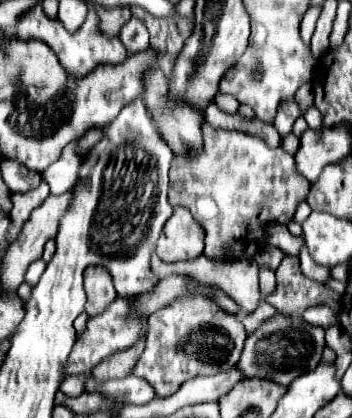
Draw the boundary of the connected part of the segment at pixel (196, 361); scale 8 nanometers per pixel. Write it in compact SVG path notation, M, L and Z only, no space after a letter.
M183 295L149 317L147 345L133 373L143 377L155 389L157 397L169 397L187 379L215 375L235 367L243 351L245 337L247 333L239 319L227 315L209 299Z

